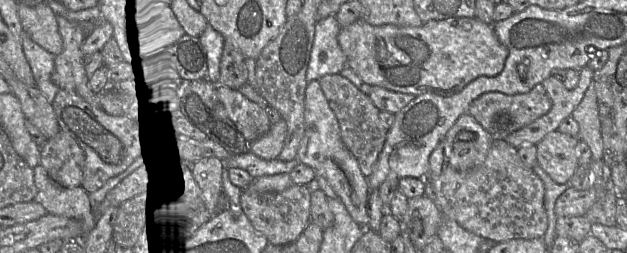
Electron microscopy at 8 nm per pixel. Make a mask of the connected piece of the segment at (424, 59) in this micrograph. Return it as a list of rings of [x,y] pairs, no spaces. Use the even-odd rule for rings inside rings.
[[[477,17],[430,20],[420,27],[373,26],[361,18],[341,28],[338,42],[347,57],[347,67],[363,82],[414,96],[425,93],[452,96],[479,76],[491,77],[501,73],[508,56],[508,49],[499,41],[493,24],[486,24]]]

